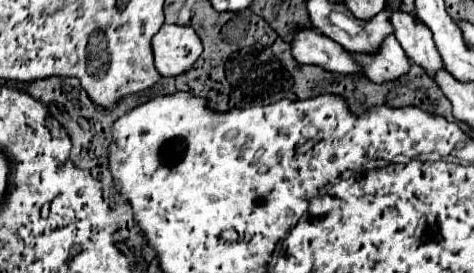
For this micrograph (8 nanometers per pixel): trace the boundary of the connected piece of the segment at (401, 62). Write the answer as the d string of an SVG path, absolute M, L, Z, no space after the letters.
M393 34L385 36L375 52L349 52L373 82L395 80L409 70L409 58Z

